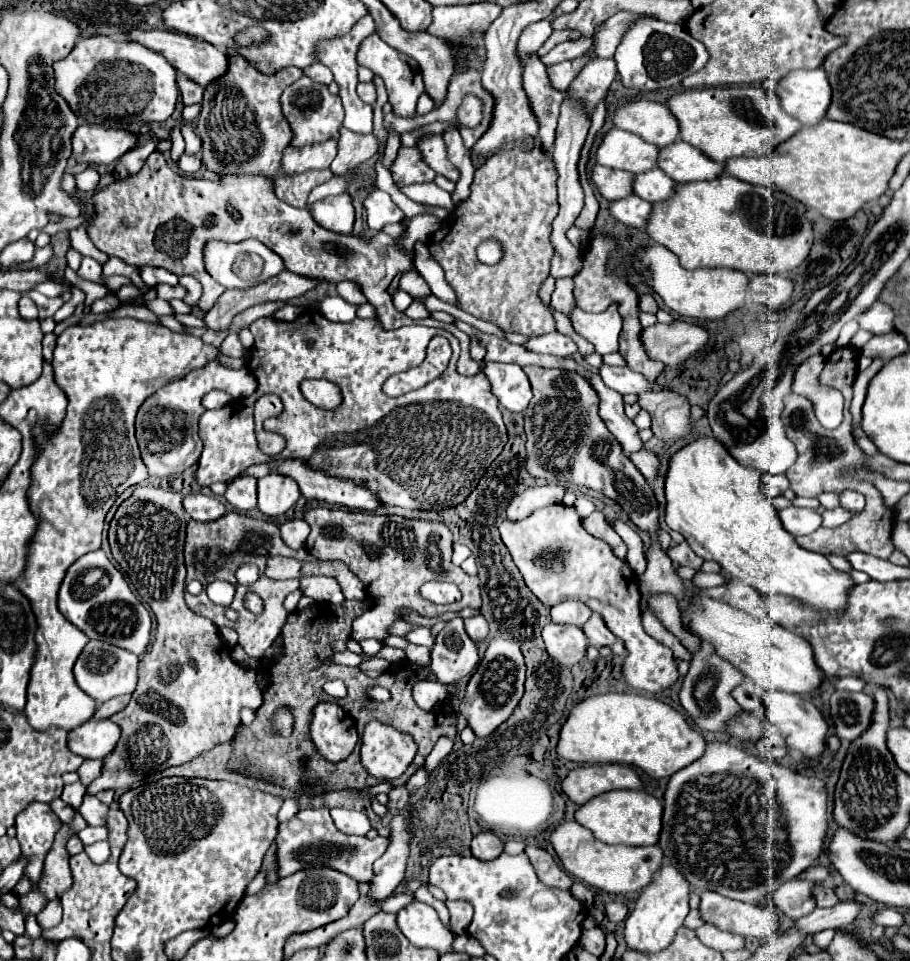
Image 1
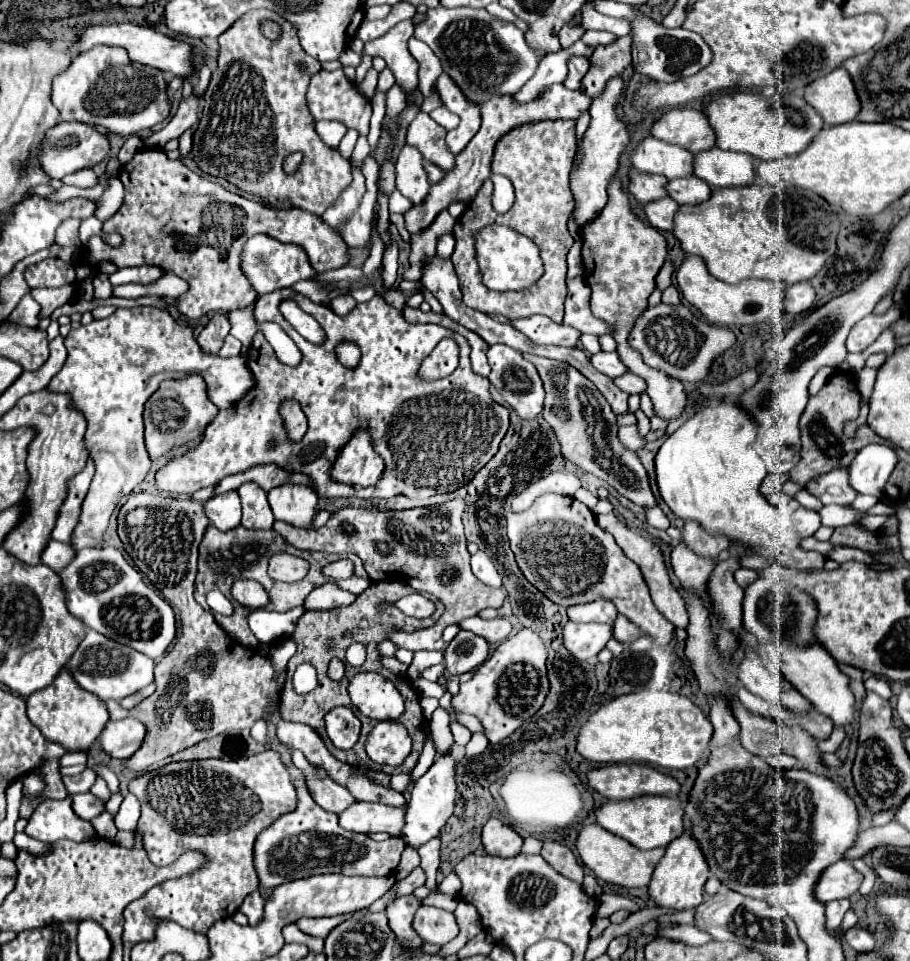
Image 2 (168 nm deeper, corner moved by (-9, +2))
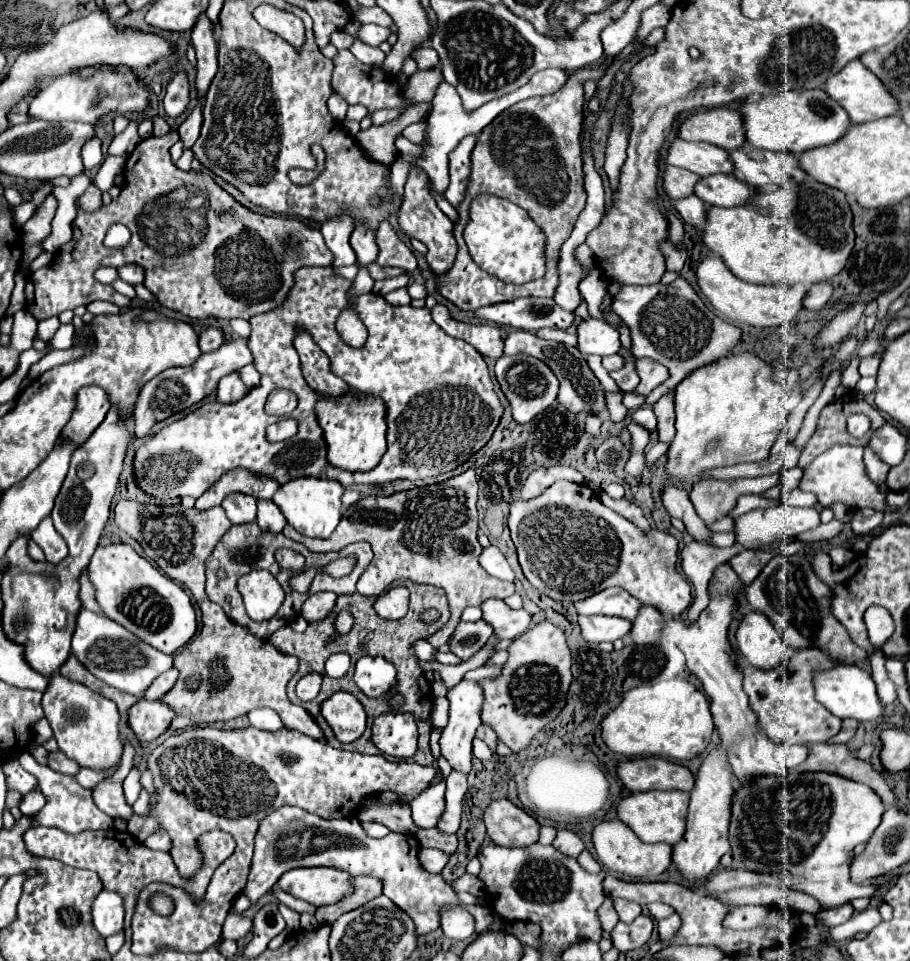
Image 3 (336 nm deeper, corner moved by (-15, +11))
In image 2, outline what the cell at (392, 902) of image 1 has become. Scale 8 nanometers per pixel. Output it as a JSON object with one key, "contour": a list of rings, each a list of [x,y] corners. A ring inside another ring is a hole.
{"contour":[[[441,892],[431,894],[422,900],[423,905],[435,906],[449,912],[454,912],[458,905],[458,899]]]}

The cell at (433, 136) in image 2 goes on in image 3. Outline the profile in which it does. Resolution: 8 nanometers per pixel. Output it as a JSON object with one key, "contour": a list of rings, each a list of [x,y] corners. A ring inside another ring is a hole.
{"contour":[[[418,121],[418,123],[408,125],[408,127],[402,131],[402,135],[404,135],[406,139],[410,139],[412,143],[422,141],[422,139],[424,139],[424,121]]]}

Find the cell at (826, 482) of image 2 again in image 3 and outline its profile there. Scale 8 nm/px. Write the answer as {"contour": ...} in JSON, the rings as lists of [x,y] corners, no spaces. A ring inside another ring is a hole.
{"contour":[[[834,445],[820,453],[810,465],[804,467],[804,477],[800,479],[800,489],[810,491],[818,497],[822,507],[832,507],[834,503],[844,503],[850,509],[876,509],[876,511],[894,511],[886,505],[886,495],[880,493],[878,485],[872,483],[866,475],[866,467],[862,461],[864,447],[860,445]]]}

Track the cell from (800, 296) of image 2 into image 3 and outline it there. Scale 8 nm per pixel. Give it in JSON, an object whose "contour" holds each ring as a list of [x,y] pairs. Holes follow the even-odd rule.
{"contour":[[[816,283],[808,289],[808,297],[804,299],[804,307],[810,311],[820,311],[834,295],[834,287],[830,283]]]}

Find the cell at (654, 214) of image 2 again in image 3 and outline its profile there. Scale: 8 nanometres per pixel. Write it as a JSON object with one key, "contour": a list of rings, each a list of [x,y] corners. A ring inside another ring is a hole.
{"contour":[[[696,195],[676,201],[674,207],[676,207],[676,211],[680,213],[680,217],[688,225],[692,225],[696,229],[704,229],[706,227],[706,203],[700,201]]]}

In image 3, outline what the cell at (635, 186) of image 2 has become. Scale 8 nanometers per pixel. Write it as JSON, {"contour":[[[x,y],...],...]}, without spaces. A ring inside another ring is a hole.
{"contour":[[[668,165],[666,173],[664,173],[664,191],[672,201],[678,201],[678,199],[692,195],[694,185],[698,181],[700,181],[700,177],[696,173]]]}

